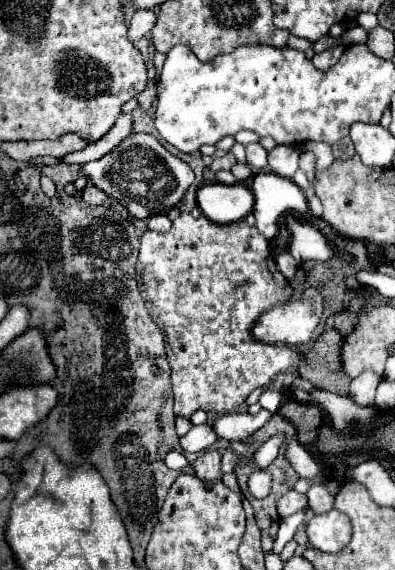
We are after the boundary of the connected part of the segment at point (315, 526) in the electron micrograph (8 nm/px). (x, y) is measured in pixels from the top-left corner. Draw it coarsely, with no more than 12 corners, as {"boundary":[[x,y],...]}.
{"boundary":[[338,510],[312,516],[306,534],[314,548],[340,552],[352,538]]}

